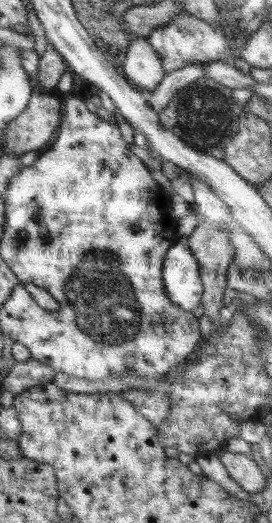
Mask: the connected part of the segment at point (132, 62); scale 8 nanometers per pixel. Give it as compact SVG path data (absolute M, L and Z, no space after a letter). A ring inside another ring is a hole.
M145 37L128 45L123 67L127 79L144 93L152 92L166 76L162 59Z

